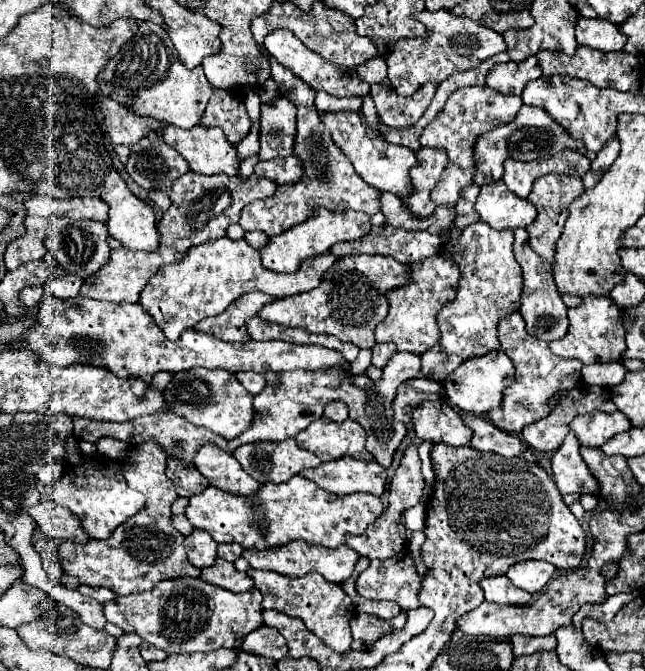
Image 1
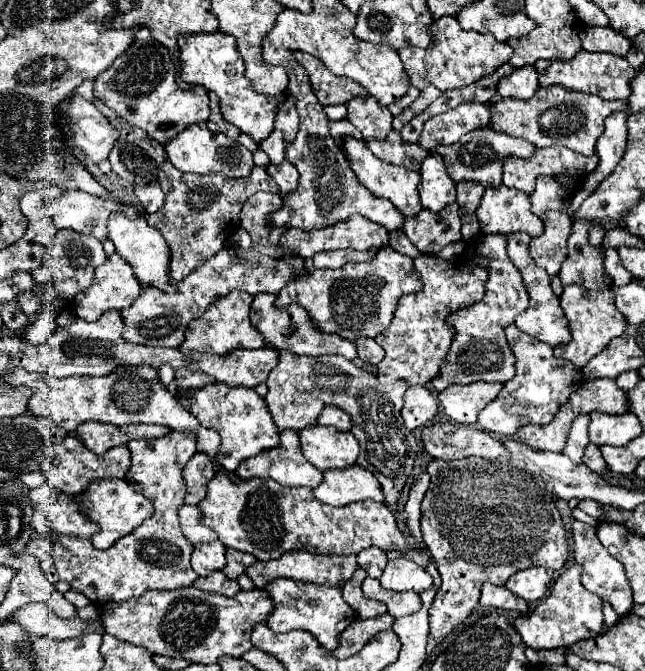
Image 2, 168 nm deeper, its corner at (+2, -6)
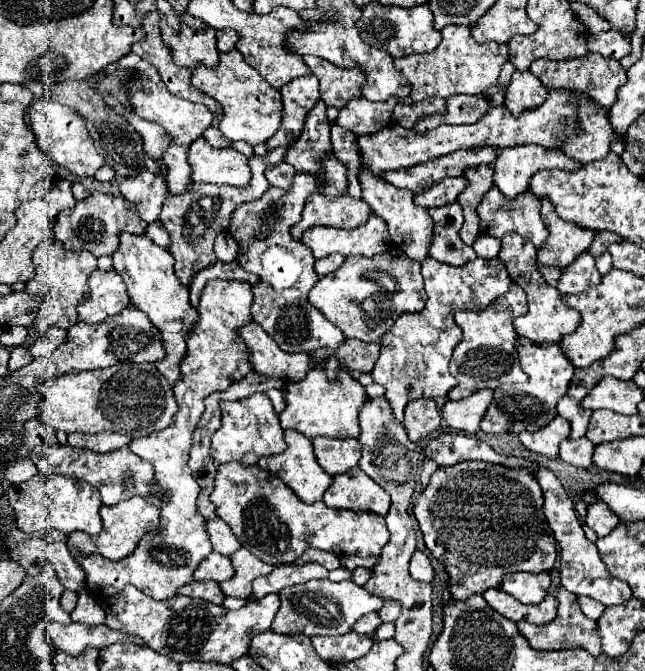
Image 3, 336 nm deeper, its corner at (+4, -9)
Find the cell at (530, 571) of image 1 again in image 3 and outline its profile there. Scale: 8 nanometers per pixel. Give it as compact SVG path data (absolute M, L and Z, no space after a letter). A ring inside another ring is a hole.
M508 573L504 575L502 589L516 597L520 603L540 603L550 587L550 575L534 575L534 573Z

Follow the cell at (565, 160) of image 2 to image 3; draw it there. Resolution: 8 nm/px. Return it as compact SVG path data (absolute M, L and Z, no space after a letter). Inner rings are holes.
M506 147L498 149L498 159L494 163L494 183L496 187L508 195L510 199L526 193L530 187L530 179L542 169L562 169L576 171L584 163L568 157L560 149L544 149L544 147Z

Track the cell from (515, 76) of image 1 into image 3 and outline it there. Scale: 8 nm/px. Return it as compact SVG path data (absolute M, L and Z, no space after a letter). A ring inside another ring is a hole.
M514 71L508 87L504 105L512 115L520 115L526 109L540 107L548 97L548 91L542 87L540 79L530 71Z

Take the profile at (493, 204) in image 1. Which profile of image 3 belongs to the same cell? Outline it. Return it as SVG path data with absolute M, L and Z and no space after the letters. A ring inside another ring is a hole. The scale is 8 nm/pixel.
M492 187L482 203L478 205L476 209L478 217L480 217L480 233L482 235L492 235L492 237L502 237L506 235L508 231L514 231L518 235L522 235L524 239L528 239L530 243L534 243L534 247L540 247L542 241L546 241L548 237L548 231L546 231L546 225L540 217L540 199L534 195L534 193L526 193L526 195L518 195L514 199L502 195L502 191L498 191L498 187Z

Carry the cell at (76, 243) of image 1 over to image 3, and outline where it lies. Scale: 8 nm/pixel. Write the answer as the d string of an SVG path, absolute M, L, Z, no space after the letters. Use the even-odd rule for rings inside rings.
M46 239L34 251L34 265L36 265L36 275L32 281L28 281L26 291L32 295L34 293L44 295L44 303L40 305L34 323L38 335L44 337L48 327L52 325L70 329L78 321L76 305L88 291L88 277L98 269L98 259L90 251L68 251L56 239Z

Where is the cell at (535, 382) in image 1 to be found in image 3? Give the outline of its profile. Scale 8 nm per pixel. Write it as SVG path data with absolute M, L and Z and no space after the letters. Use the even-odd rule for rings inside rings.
M518 337L514 345L520 357L520 367L528 375L528 383L520 387L500 387L494 391L494 401L480 421L480 429L484 433L522 433L546 427L556 417L556 403L566 395L574 375L572 363L562 355L558 345L532 343L524 337Z

